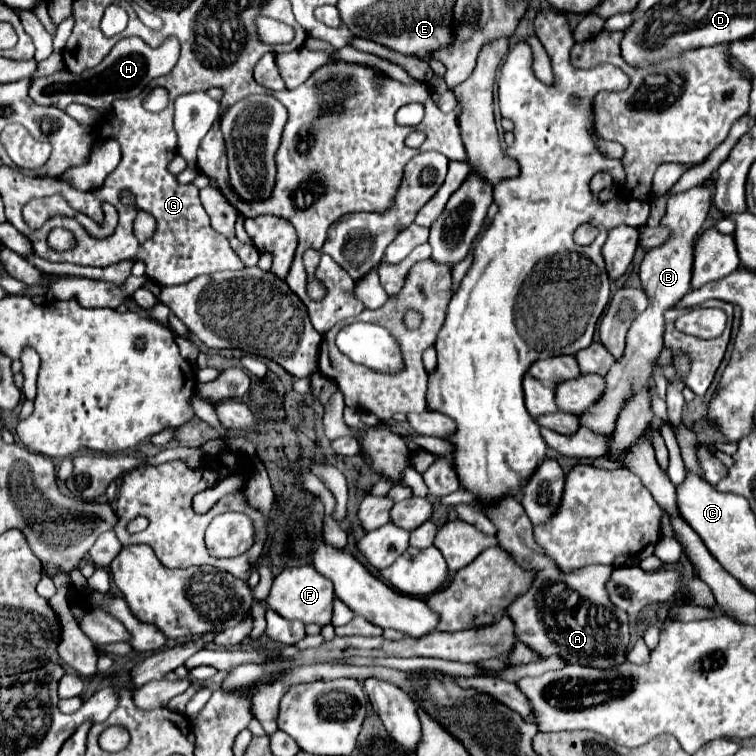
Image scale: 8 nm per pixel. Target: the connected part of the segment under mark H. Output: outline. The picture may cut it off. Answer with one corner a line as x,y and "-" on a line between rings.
127,37
127,39
121,39
117,47
111,49
111,53
103,59
103,67
87,69
81,75
63,69
63,71
57,71
55,75
35,79
29,95
39,105
55,105
59,109
61,107
65,109
69,103
81,103
97,111
107,111
115,99
129,99
143,93
155,77
167,75
175,67
177,59
179,59
179,43
175,43
173,37
167,39
157,49
151,49
139,37

